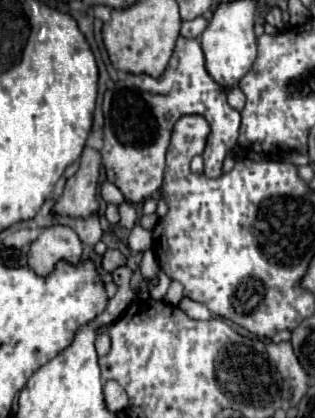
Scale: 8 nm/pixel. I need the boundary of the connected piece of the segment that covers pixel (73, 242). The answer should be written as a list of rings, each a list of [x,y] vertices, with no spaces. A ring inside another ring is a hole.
[[[62,224],[48,226],[32,242],[28,264],[38,276],[50,276],[58,262],[78,264],[82,258],[82,242],[78,234]]]

